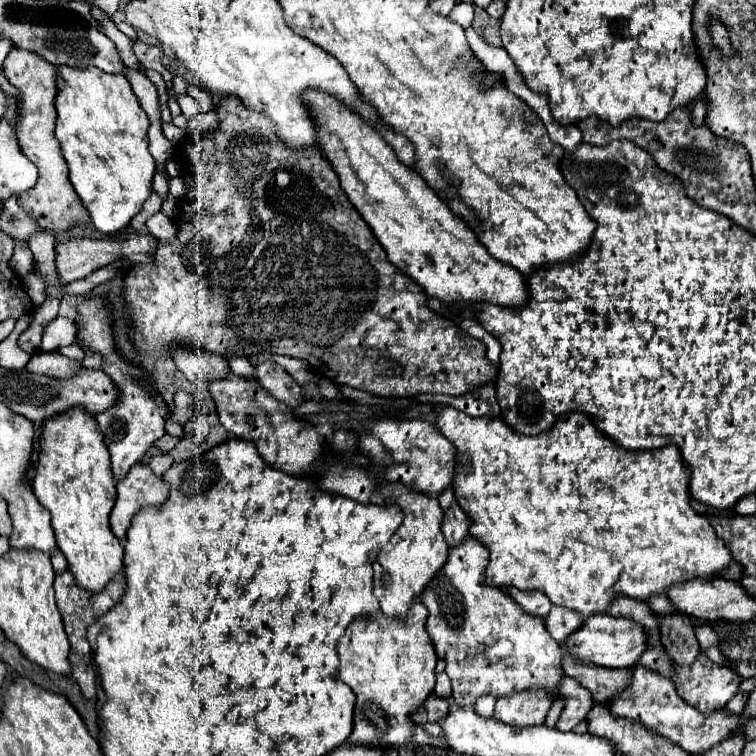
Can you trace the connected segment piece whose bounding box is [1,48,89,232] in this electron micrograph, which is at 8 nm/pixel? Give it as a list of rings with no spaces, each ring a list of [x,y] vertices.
[[[13,48],[5,62],[3,62],[3,74],[5,78],[21,92],[19,98],[19,110],[21,110],[21,120],[17,124],[17,138],[21,144],[23,154],[39,168],[39,180],[37,184],[23,192],[21,204],[39,220],[39,224],[45,230],[57,232],[57,230],[67,230],[73,224],[87,224],[89,214],[83,210],[83,204],[79,202],[79,196],[75,194],[71,182],[69,182],[69,168],[67,162],[61,154],[59,142],[53,136],[55,120],[57,120],[57,110],[55,110],[55,96],[59,92],[59,70],[55,64],[47,62],[43,56],[23,50],[23,48]]]

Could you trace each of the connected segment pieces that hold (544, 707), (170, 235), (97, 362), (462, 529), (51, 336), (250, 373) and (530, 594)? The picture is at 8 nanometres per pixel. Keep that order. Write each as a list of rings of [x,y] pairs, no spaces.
[[[525,690],[521,694],[511,694],[509,698],[499,698],[495,704],[495,718],[509,726],[535,726],[543,724],[551,708],[551,700],[543,690]]]
[[[157,212],[147,220],[147,228],[151,230],[151,234],[161,240],[161,242],[173,242],[177,238],[177,228],[171,224],[171,220],[163,214]]]
[[[83,348],[85,357],[83,359],[83,365],[89,369],[100,370],[102,366],[102,358],[99,353],[92,352],[88,348]]]
[[[457,502],[451,504],[451,508],[445,512],[445,520],[441,524],[441,532],[449,544],[449,548],[459,546],[471,528],[471,518],[467,518],[467,514],[461,510],[461,506]]]
[[[57,316],[51,322],[51,326],[47,326],[47,334],[43,336],[41,350],[43,352],[53,352],[57,348],[75,344],[75,342],[77,342],[77,324],[75,324],[75,320]]]
[[[233,356],[233,358],[227,358],[229,364],[231,364],[231,370],[233,374],[237,374],[239,378],[245,378],[245,380],[253,380],[255,378],[255,368],[251,366],[251,362],[247,358],[239,358],[239,356]]]
[[[509,588],[507,594],[529,614],[535,614],[535,616],[541,616],[541,618],[547,618],[549,610],[551,610],[551,600],[539,592],[539,590],[515,590],[515,588]]]

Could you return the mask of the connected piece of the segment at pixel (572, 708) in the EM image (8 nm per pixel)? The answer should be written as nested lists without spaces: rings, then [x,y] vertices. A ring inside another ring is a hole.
[[[569,676],[563,678],[561,692],[567,698],[567,702],[565,702],[563,714],[557,722],[557,728],[567,732],[567,730],[573,730],[581,720],[587,718],[595,700],[593,700],[593,694],[589,690],[579,686],[579,682],[575,682],[575,678],[569,678]]]

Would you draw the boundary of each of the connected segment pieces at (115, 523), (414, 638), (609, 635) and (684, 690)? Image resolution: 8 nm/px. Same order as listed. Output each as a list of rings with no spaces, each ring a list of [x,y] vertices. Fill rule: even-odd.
[[[137,464],[133,470],[117,484],[117,502],[111,512],[111,530],[123,542],[127,538],[127,528],[133,516],[143,506],[161,506],[167,500],[169,486],[163,478],[155,476],[147,464]]]
[[[415,600],[409,616],[405,620],[389,620],[383,614],[377,614],[377,618],[357,618],[347,628],[347,634],[341,638],[341,652],[339,652],[339,678],[355,692],[357,704],[353,712],[353,732],[345,740],[347,744],[363,744],[363,746],[375,746],[375,748],[399,748],[407,746],[413,740],[417,724],[411,722],[413,710],[419,710],[423,706],[425,698],[431,696],[435,686],[435,648],[431,644],[431,638],[425,630],[427,622],[427,608],[421,604],[421,600]]]
[[[595,614],[587,618],[583,626],[579,626],[579,630],[571,632],[565,638],[563,646],[569,650],[569,654],[575,660],[593,662],[605,668],[629,668],[637,662],[639,654],[645,650],[645,642],[647,642],[647,636],[641,624],[627,618],[615,618],[611,614]]]
[[[699,654],[693,666],[677,666],[673,682],[679,696],[703,712],[725,706],[741,686],[735,670],[713,664],[705,654]]]

